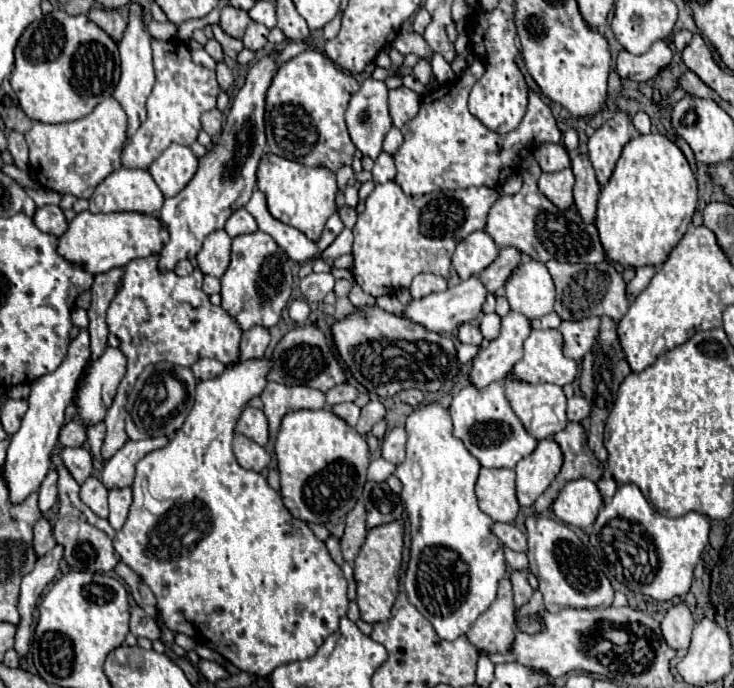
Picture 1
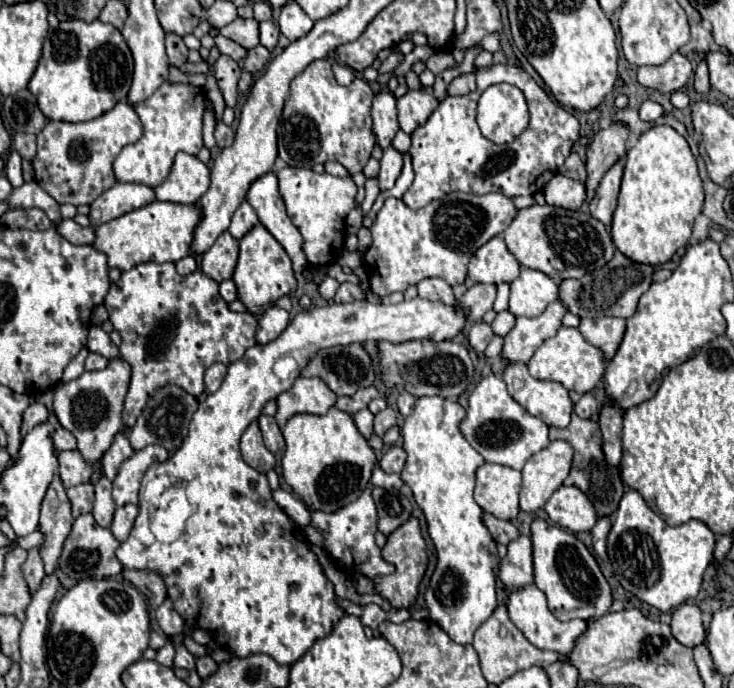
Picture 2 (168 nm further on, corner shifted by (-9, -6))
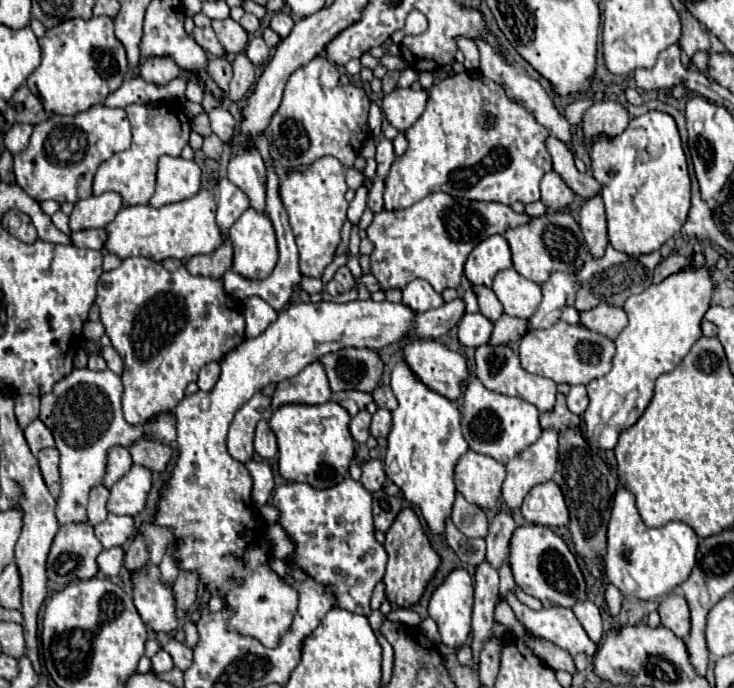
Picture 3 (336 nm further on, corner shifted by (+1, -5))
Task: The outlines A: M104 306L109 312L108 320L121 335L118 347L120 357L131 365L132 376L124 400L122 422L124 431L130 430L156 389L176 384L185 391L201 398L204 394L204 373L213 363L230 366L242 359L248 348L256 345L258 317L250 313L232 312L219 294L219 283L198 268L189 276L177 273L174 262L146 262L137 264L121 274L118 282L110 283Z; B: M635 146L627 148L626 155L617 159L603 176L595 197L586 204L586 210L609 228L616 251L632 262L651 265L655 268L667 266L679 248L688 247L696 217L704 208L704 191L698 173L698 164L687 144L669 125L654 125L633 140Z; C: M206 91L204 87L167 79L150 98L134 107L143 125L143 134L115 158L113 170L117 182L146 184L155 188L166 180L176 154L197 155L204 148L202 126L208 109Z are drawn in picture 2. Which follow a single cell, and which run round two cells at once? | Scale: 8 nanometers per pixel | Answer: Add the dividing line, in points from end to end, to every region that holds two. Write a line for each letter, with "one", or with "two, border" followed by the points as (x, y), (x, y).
A: one
B: two, border (625, 156), (617, 203), (613, 210), (609, 227)
C: one

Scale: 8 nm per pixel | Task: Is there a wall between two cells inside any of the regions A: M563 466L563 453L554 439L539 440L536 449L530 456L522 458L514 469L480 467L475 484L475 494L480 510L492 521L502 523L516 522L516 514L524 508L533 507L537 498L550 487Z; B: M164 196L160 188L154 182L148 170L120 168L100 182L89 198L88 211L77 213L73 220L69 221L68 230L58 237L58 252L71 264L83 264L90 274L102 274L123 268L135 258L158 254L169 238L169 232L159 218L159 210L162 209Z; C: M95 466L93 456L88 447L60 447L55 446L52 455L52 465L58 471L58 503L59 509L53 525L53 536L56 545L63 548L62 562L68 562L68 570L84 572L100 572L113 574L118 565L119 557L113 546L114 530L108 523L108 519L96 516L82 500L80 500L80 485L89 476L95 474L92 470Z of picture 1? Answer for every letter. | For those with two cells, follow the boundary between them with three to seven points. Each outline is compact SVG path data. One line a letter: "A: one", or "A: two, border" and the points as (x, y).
A: two, border (514, 469), (515, 497), (523, 508)
B: two, border (88, 211), (140, 211), (142, 213), (158, 215)
C: two, border (61, 447), (58, 455), (69, 475), (79, 485)

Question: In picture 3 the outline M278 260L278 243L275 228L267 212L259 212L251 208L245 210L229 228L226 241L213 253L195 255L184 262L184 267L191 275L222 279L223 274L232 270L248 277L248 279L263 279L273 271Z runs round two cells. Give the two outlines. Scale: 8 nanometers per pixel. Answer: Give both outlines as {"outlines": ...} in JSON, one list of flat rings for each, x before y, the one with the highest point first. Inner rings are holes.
{"outlines":[[[250,206,229,228,227,237,234,251,232,271,236,271,248,279,261,280,270,275,270,272,277,265,278,243,275,228,273,228,267,212,256,211]],[[227,237,213,253,195,255,184,262,184,267,191,275,222,279,223,274,232,270,233,258,233,246]]]}

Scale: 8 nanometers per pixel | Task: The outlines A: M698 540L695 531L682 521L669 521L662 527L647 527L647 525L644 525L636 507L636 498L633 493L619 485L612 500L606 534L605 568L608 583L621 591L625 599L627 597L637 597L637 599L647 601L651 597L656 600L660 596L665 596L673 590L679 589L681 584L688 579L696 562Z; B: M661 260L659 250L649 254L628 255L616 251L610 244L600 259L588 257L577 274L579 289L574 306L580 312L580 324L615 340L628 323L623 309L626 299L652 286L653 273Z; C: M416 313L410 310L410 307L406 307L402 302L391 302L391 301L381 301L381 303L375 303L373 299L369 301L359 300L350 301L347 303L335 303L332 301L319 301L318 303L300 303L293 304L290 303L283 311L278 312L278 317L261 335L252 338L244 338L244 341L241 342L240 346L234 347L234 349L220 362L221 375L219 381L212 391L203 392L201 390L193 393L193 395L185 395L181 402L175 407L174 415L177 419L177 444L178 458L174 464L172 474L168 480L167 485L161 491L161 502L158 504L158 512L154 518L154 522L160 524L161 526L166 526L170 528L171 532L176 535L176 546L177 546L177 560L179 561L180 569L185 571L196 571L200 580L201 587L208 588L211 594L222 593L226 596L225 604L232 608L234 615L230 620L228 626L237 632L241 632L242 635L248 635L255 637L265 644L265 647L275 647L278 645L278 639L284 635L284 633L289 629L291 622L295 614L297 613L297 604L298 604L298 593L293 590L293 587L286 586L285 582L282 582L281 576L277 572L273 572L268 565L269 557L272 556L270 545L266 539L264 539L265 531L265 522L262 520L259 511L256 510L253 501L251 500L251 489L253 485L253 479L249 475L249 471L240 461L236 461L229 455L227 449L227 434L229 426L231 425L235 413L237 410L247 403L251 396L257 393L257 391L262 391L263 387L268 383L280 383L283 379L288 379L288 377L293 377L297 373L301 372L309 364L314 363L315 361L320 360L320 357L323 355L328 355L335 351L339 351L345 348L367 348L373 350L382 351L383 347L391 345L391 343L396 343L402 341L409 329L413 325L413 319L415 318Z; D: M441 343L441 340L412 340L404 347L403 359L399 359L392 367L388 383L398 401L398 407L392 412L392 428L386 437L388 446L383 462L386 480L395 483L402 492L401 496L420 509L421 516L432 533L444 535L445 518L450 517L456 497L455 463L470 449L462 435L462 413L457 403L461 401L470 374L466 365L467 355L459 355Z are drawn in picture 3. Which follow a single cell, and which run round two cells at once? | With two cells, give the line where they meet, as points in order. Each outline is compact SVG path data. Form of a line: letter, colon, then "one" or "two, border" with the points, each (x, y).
A: one
B: two, border (622, 306), (604, 301), (580, 312)
C: one
D: two, border (404, 359), (410, 369), (430, 388), (456, 402)

